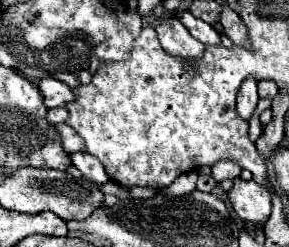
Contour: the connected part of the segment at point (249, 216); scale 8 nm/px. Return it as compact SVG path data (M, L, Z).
M233 180L233 188L229 190L229 202L237 216L247 222L265 222L271 216L271 196L269 190L257 186L257 182Z

